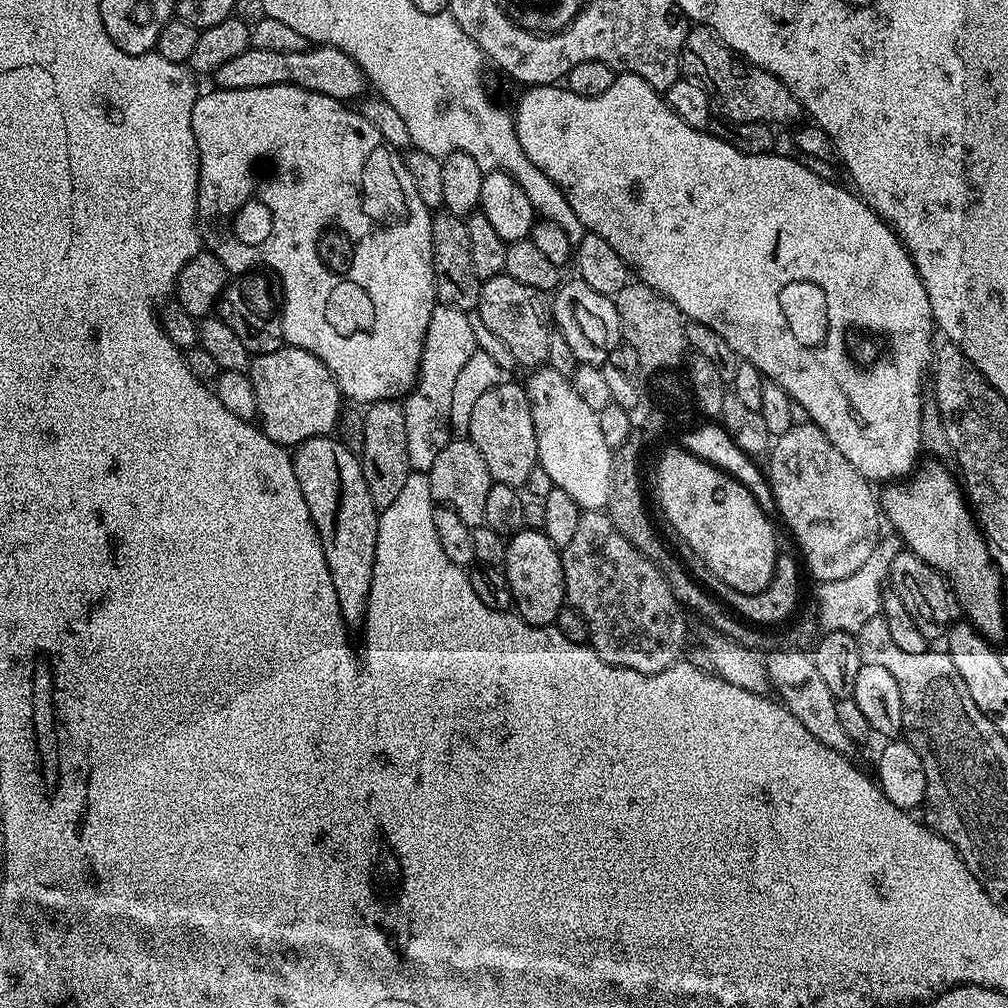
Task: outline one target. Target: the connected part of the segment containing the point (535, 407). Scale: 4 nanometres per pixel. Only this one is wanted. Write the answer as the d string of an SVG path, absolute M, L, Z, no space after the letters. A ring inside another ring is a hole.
M541 366L531 373L526 380L528 397L530 398L530 414L534 414L534 434L538 438L538 464L546 470L555 487L566 490L574 502L582 510L607 509L610 498L610 482L612 481L613 448L606 446L602 438L602 426L598 426L598 413L590 410L582 398L578 398L578 390L574 390L571 379L558 370Z

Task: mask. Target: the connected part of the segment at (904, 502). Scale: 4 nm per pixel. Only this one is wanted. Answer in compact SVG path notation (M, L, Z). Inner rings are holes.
M936 458L925 461L907 478L889 483L885 487L888 489L879 493L883 519L892 523L891 531L900 537L907 551L918 554L922 562L938 570L948 581L959 611L961 608L968 615L967 623L985 640L997 642L1004 636L1004 584L992 561L993 549L974 519L961 481L951 476L944 465L947 463Z

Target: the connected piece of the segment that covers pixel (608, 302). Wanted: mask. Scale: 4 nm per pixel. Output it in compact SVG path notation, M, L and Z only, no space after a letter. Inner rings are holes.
M572 278L569 284L568 281L561 283L556 289L550 300L550 316L555 331L566 338L566 343L570 350L574 350L574 358L579 363L603 365L608 355L621 343L615 299L598 294L598 290L590 290L590 286L586 286L586 282L579 278Z

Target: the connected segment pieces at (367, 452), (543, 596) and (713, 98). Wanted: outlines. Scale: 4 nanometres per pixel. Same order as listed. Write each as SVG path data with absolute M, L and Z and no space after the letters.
M379 400L363 409L366 426L366 442L358 453L360 465L366 478L366 486L370 486L370 498L374 498L377 510L383 510L402 494L402 486L406 486L406 478L410 471L406 454L406 414L400 400Z
M524 528L515 532L508 540L503 569L510 582L515 611L528 624L539 628L555 625L560 609L565 607L564 575L560 554L561 549L556 548L554 542L550 542L548 535L535 528Z
M689 27L686 42L682 42L680 75L697 80L704 87L717 117L738 122L759 120L761 124L769 126L795 125L801 119L799 116L802 116L802 109L799 102L794 94L790 94L790 90L786 90L786 86L777 76L752 67L744 57L731 52L709 28Z

